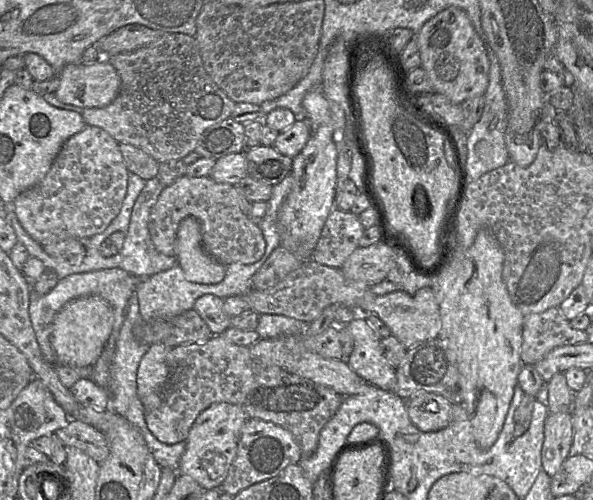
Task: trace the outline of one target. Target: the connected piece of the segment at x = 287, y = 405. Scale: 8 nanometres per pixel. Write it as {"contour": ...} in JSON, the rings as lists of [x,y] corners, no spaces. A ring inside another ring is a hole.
{"contour":[[[221,336],[172,347],[168,353],[172,373],[160,393],[160,403],[154,409],[144,410],[144,418],[152,434],[165,444],[185,442],[191,426],[202,411],[214,403],[226,402],[242,407],[250,418],[272,422],[289,431],[300,448],[301,459],[310,457],[317,448],[320,431],[338,410],[343,396],[329,387],[289,374],[275,366],[262,372],[254,372],[250,367],[249,348],[249,346],[234,344]]]}

